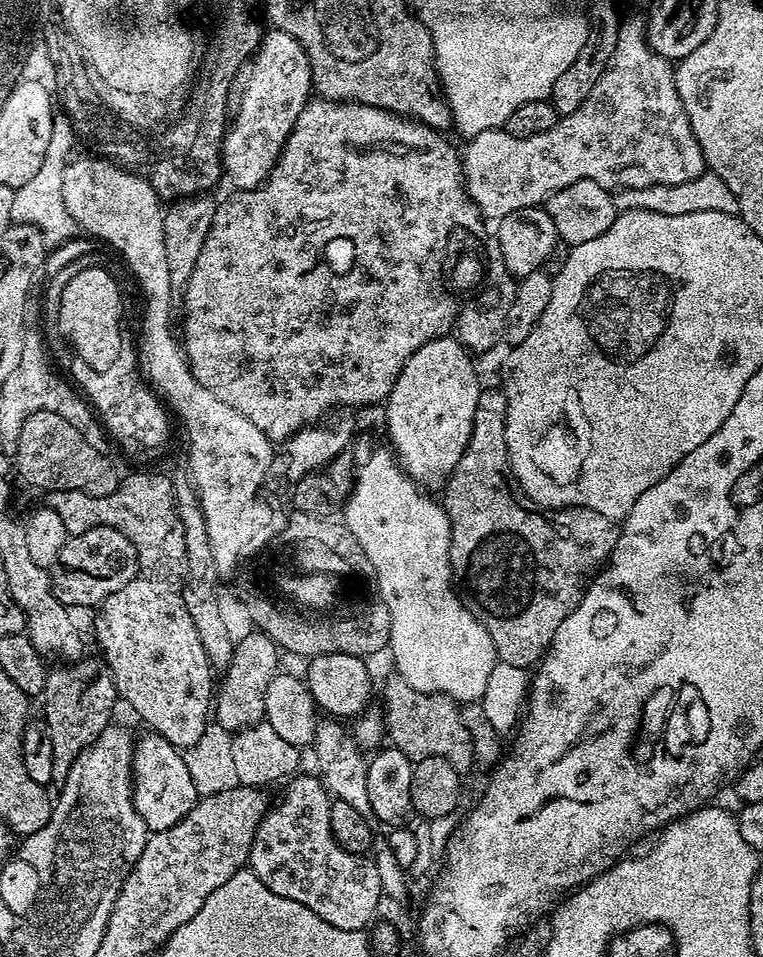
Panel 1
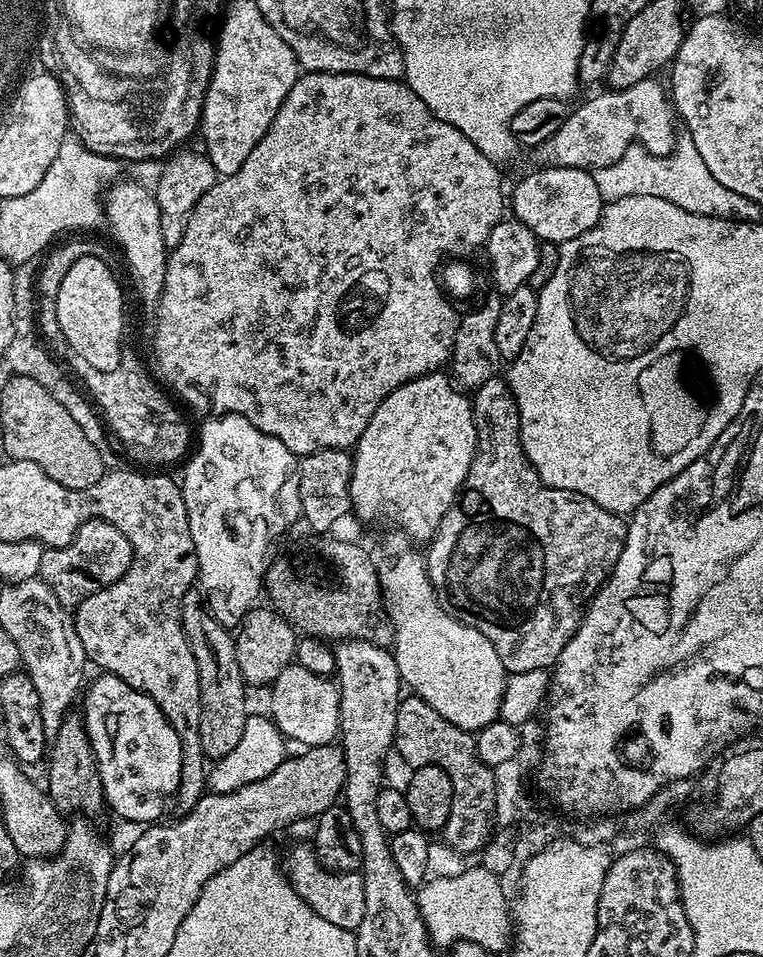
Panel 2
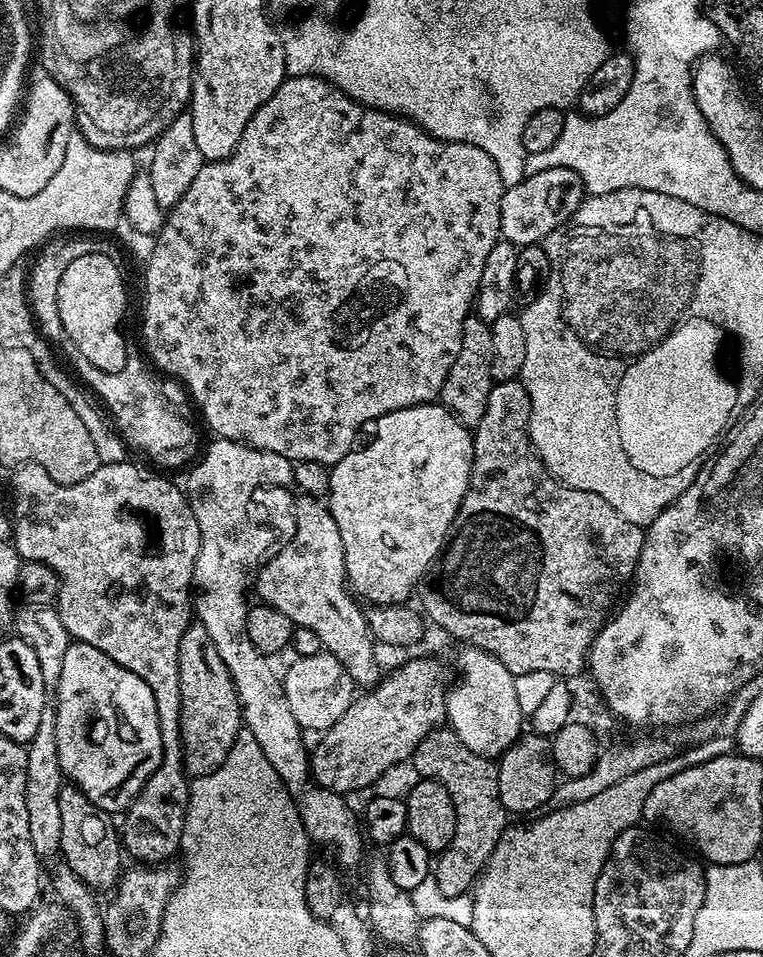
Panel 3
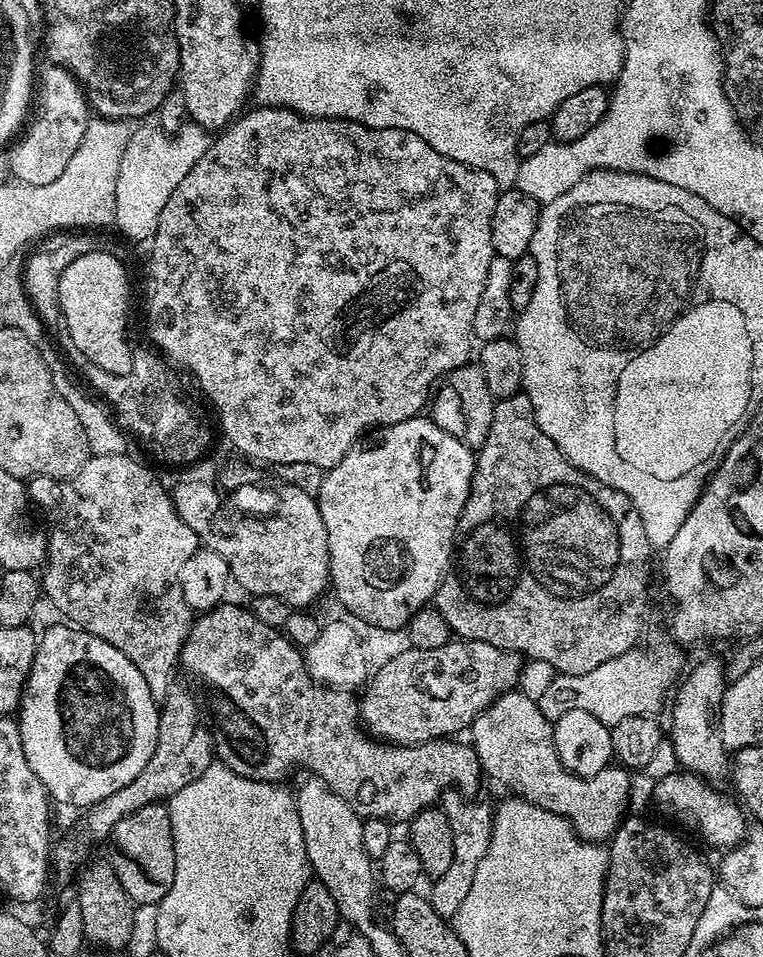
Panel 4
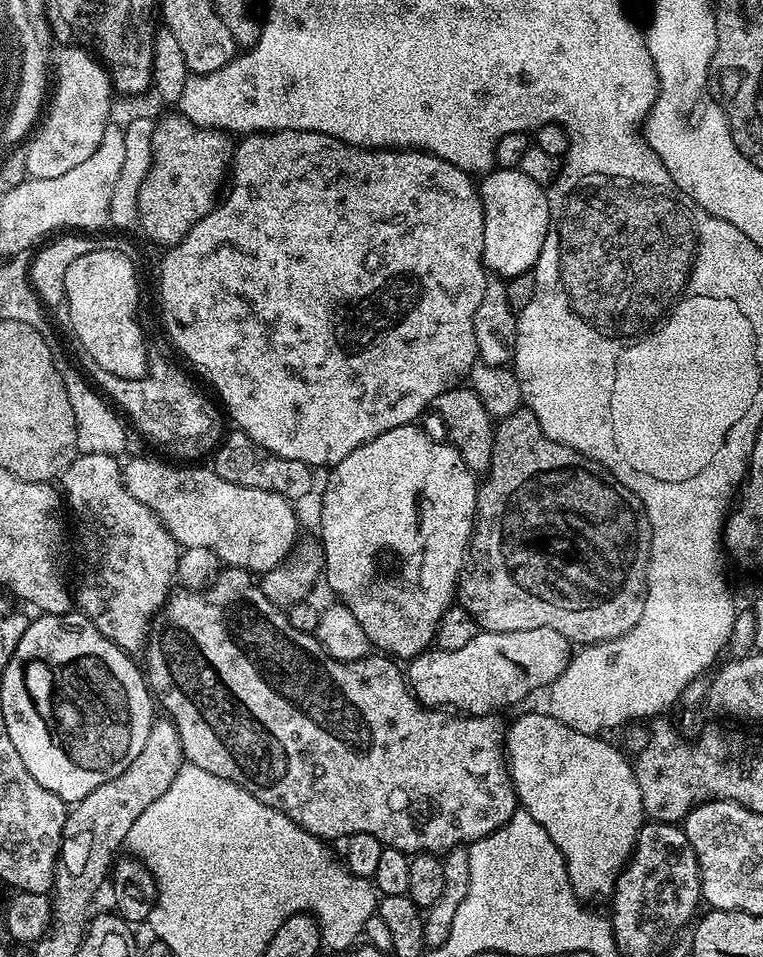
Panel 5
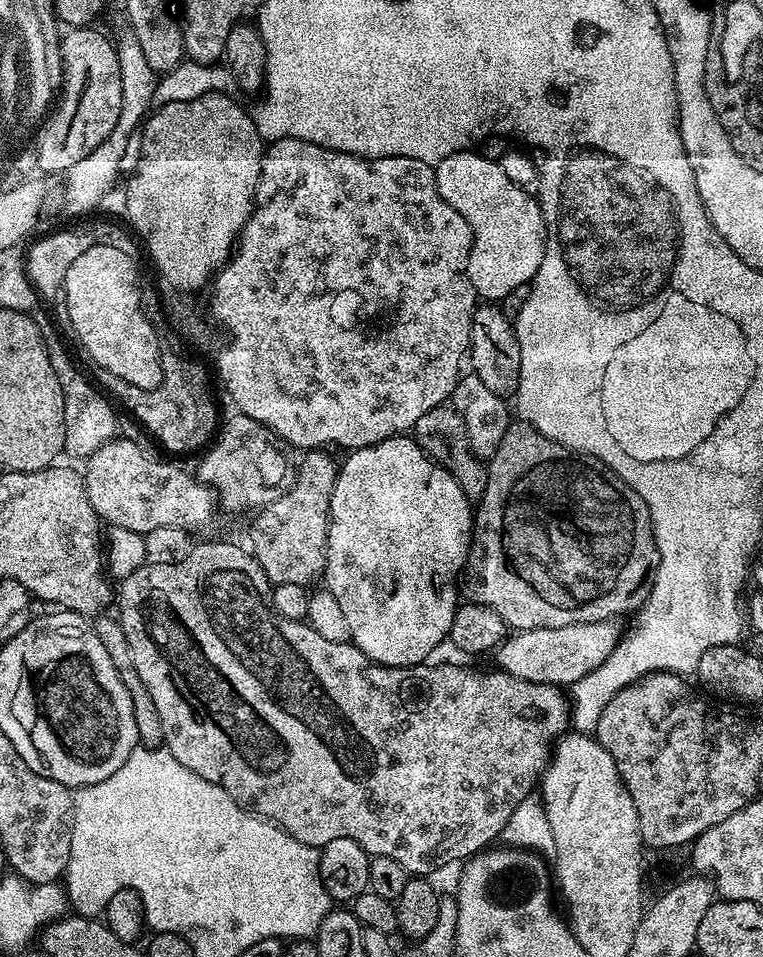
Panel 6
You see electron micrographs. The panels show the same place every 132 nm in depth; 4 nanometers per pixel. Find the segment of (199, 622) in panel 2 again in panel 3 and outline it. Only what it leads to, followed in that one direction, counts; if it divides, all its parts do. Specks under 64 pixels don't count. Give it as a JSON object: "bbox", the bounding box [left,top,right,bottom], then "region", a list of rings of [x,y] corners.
{"bbox":[178,622,242,777],"region":[[[199,622],[189,624],[186,634],[182,634],[182,642],[178,642],[178,682],[182,686],[180,737],[184,747],[184,769],[188,771],[189,777],[205,776],[218,770],[218,766],[226,762],[234,742],[241,734],[242,717],[240,699],[230,670],[226,668],[226,662],[222,662],[222,657],[214,647],[214,641],[210,639],[206,626],[202,626]]]}

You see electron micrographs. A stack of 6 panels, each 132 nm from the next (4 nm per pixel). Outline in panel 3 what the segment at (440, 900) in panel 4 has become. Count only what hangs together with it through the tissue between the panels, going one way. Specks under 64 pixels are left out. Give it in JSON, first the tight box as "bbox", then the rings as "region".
{"bbox":[410,726,510,896],"region":[[[441,726],[422,738],[410,764],[420,774],[434,778],[450,790],[456,815],[454,838],[450,838],[450,846],[435,857],[434,875],[443,894],[454,896],[467,893],[488,865],[504,829],[510,824],[510,814],[502,806],[502,798],[498,798],[496,764],[487,756],[474,754],[474,750],[466,747],[462,738],[458,738],[458,734],[454,734],[448,726]]]}

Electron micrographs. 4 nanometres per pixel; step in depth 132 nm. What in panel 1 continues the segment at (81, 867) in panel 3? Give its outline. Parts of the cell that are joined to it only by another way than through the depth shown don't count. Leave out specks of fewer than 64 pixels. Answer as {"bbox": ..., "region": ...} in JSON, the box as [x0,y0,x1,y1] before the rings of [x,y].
{"bbox":[42,660,118,787],"region":[[[84,660],[69,665],[66,670],[53,669],[49,671],[47,686],[44,688],[42,703],[44,703],[44,713],[42,718],[50,730],[50,742],[53,743],[53,773],[51,774],[52,784],[55,787],[63,787],[74,762],[82,750],[89,748],[100,736],[105,735],[108,722],[112,716],[115,704],[118,704],[118,693],[116,685],[112,680],[111,673],[107,669],[95,666],[92,662]]]}

